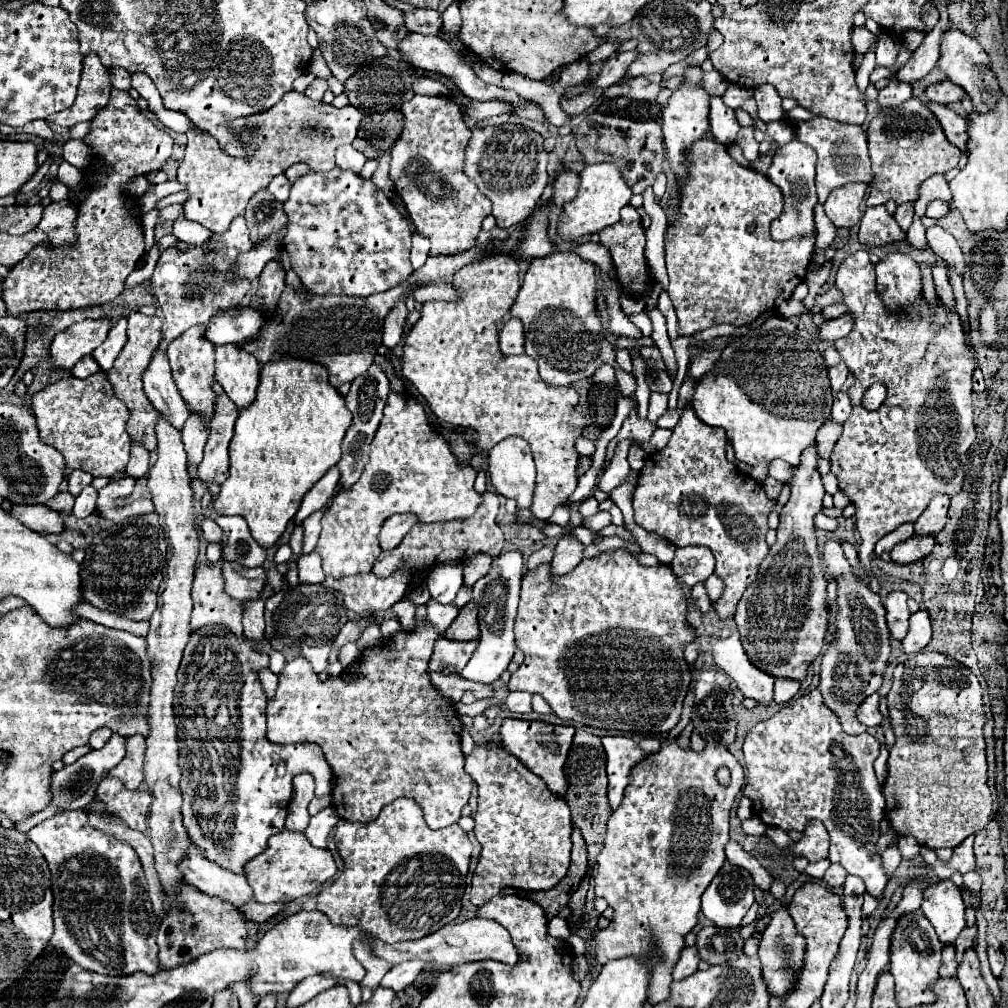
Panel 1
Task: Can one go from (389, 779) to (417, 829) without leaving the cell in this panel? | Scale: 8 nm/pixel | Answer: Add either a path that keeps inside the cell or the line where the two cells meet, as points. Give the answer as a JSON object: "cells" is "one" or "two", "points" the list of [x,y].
{"cells":"two","points":[[369,824],[377,820],[383,807],[400,798],[409,798],[416,801],[421,806],[424,818],[431,829],[444,829],[456,823]]}

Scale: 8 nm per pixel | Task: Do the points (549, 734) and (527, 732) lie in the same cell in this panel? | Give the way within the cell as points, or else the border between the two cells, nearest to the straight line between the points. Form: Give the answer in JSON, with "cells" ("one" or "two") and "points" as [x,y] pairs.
{"cells":"one","points":[[538,737]]}

